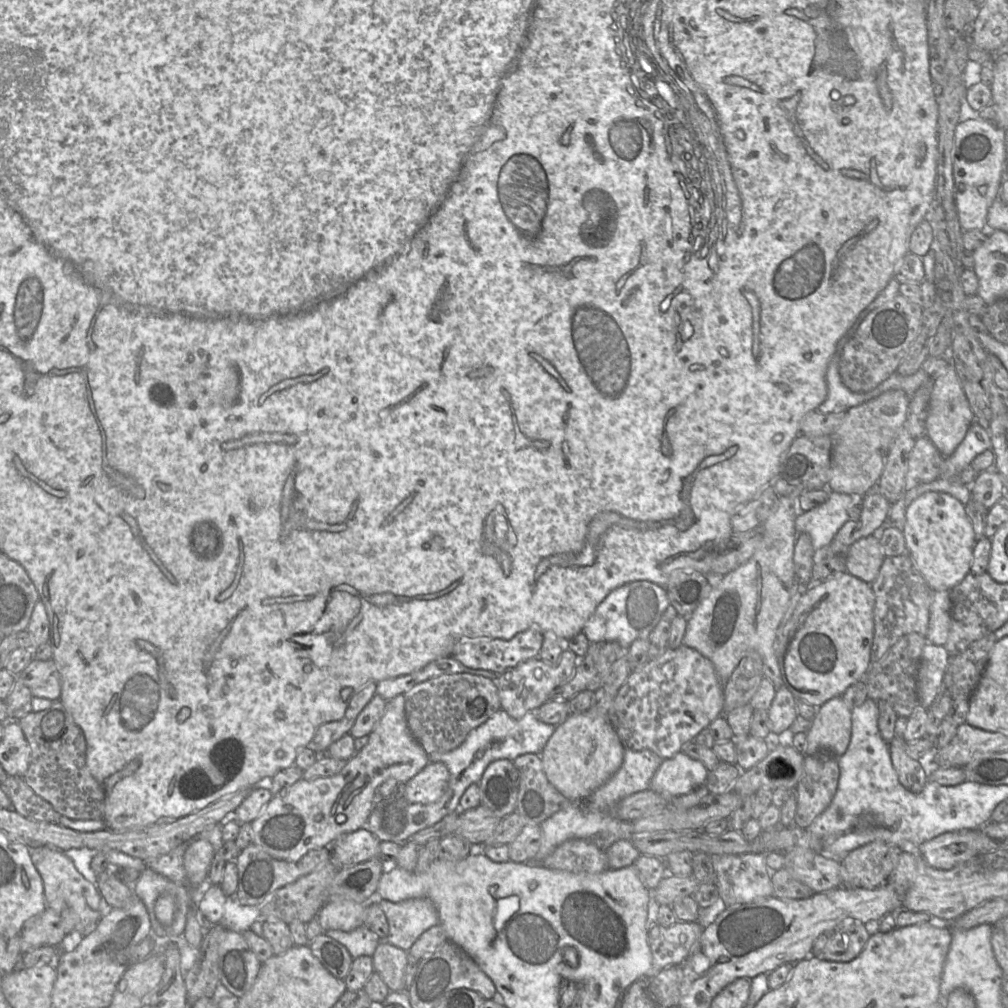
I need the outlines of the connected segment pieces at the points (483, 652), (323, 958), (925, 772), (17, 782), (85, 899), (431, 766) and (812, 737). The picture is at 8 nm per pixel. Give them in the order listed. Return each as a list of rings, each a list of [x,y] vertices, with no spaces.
[[[529,628],[509,640],[479,637],[459,642],[451,656],[469,668],[501,674],[518,664],[539,656],[544,633]]]
[[[324,933],[308,945],[313,955],[334,977],[342,980],[346,978],[353,958],[344,945]]]
[[[894,737],[889,744],[891,761],[901,785],[917,794],[926,786],[930,771],[925,763],[909,757],[906,748],[907,742],[902,737]]]
[[[9,776],[1,783],[2,789],[20,815],[49,823],[58,823],[61,815],[52,805],[38,796],[20,776]]]
[[[54,847],[30,848],[30,855],[43,881],[46,908],[60,914],[66,934],[81,932],[84,936],[88,935],[102,917],[102,897],[96,885],[85,879],[73,861]]]
[[[429,762],[405,783],[403,798],[409,803],[430,804],[447,790],[450,773],[442,762]]]
[[[835,697],[823,704],[807,731],[805,755],[829,752],[837,757],[848,749],[852,733],[852,711],[842,697]]]

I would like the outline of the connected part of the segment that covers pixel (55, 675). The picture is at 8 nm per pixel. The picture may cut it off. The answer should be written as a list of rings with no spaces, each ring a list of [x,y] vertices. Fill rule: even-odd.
[[[32,660],[30,664],[16,676],[30,690],[33,697],[46,698],[51,701],[60,700],[61,677],[55,662],[51,660]]]

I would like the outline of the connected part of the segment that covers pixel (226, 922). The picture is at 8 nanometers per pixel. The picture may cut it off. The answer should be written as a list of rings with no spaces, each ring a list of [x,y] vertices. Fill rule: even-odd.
[[[236,892],[226,898],[224,914],[219,922],[222,927],[236,933],[242,933],[250,930],[250,926],[255,921],[265,922],[261,919],[260,905],[242,905]]]

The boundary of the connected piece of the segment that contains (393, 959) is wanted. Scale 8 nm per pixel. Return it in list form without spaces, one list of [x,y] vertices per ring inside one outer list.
[[[381,941],[372,956],[377,972],[390,991],[404,992],[406,967],[410,961],[408,951],[387,941]]]

